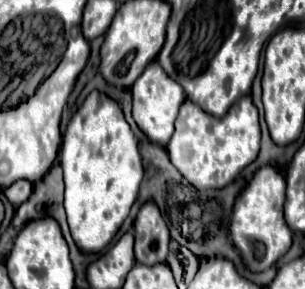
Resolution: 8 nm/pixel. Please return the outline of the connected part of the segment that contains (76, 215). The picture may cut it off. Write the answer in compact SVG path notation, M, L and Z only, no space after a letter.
M92 91L84 99L64 133L60 165L64 169L64 207L72 239L82 253L98 253L114 239L128 217L144 177L138 139L114 99L100 91Z

